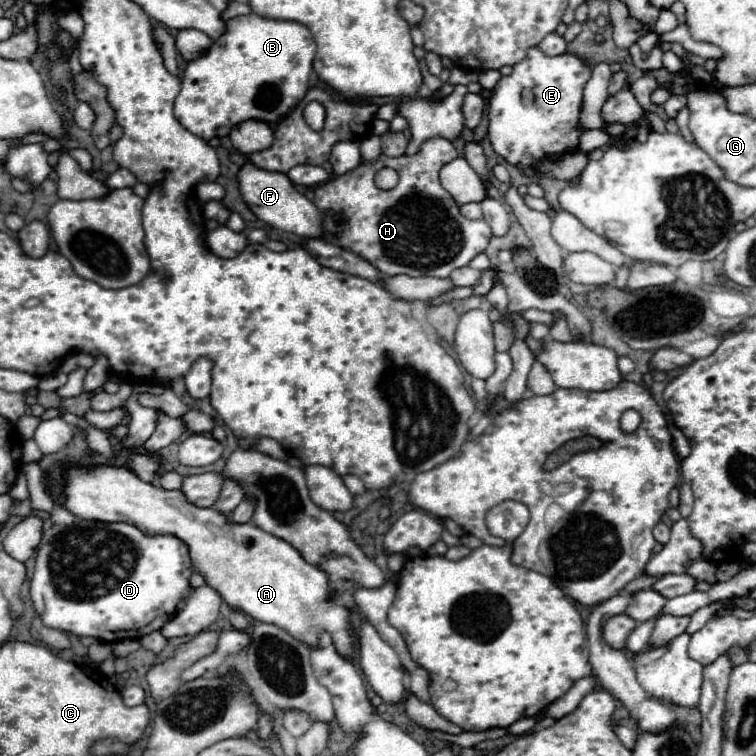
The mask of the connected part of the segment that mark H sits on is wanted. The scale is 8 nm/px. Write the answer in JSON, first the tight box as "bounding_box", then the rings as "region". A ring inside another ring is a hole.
{"bounding_box":[313,139,491,277],"region":[[[429,139],[423,143],[417,155],[385,157],[375,163],[361,163],[345,175],[331,177],[315,189],[313,203],[323,213],[337,211],[347,217],[347,223],[335,223],[327,219],[325,233],[335,235],[331,241],[349,249],[371,265],[375,265],[385,277],[409,275],[409,277],[449,277],[457,267],[469,265],[469,261],[485,251],[491,229],[485,221],[471,221],[459,213],[453,197],[441,187],[439,171],[445,163],[457,159],[453,143],[447,139]],[[391,167],[399,173],[397,187],[383,191],[375,187],[373,177],[379,169]]]}

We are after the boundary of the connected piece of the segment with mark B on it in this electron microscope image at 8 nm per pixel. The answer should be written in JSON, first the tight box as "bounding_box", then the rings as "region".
{"bounding_box":[175,13,315,139],"region":[[[255,13],[233,17],[225,23],[225,33],[213,41],[211,49],[191,61],[183,73],[183,89],[175,99],[175,117],[179,123],[201,139],[225,137],[231,133],[233,125],[247,119],[263,123],[279,123],[291,113],[291,109],[305,97],[309,89],[309,73],[313,69],[315,41],[311,31],[295,21],[275,21],[259,17]]]}

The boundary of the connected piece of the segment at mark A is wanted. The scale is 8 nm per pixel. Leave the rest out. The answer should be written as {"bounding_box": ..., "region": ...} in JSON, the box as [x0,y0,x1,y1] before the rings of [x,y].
{"bounding_box":[65,465,353,661],"region":[[[105,465],[89,467],[89,469],[73,467],[67,471],[65,477],[67,477],[65,507],[73,515],[77,515],[81,519],[91,519],[91,521],[103,521],[103,523],[113,523],[113,521],[129,523],[147,535],[179,537],[189,549],[193,569],[205,577],[207,585],[211,589],[215,589],[229,607],[247,613],[255,621],[279,625],[283,631],[287,631],[295,639],[307,643],[311,649],[317,647],[321,633],[329,633],[333,637],[333,645],[335,645],[337,653],[341,657],[345,657],[347,661],[353,659],[353,637],[351,637],[351,625],[349,625],[351,611],[347,607],[339,605],[331,597],[333,589],[329,585],[327,573],[321,571],[319,567],[307,563],[301,557],[301,553],[295,547],[291,547],[287,541],[259,529],[255,523],[243,523],[243,525],[227,523],[227,517],[221,515],[219,511],[195,507],[185,499],[185,495],[181,491],[165,491],[161,487],[153,487],[123,467],[105,467]]]}

